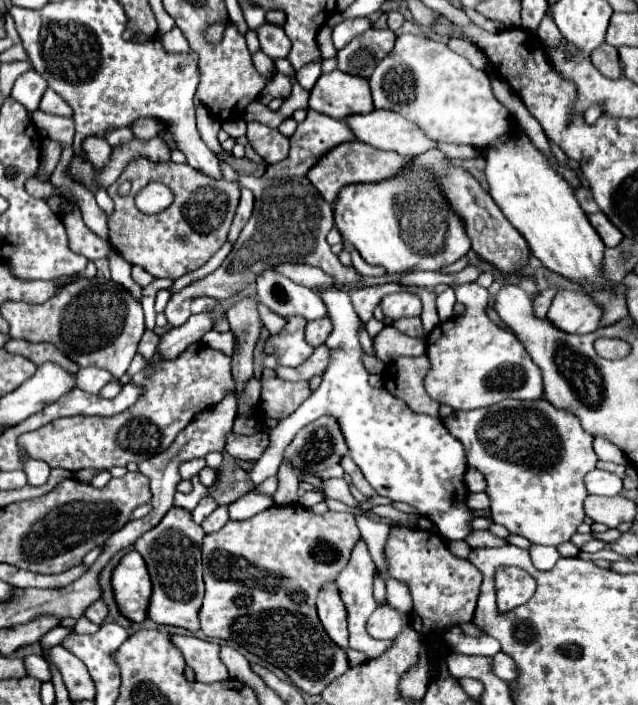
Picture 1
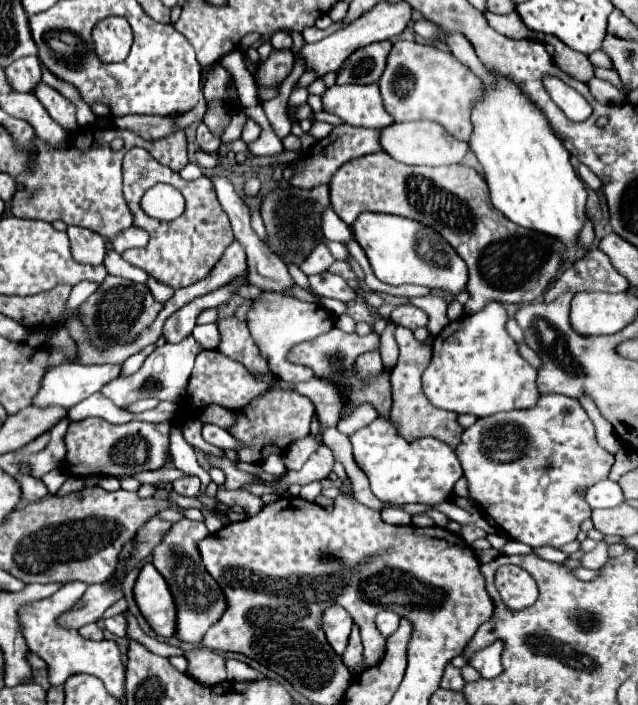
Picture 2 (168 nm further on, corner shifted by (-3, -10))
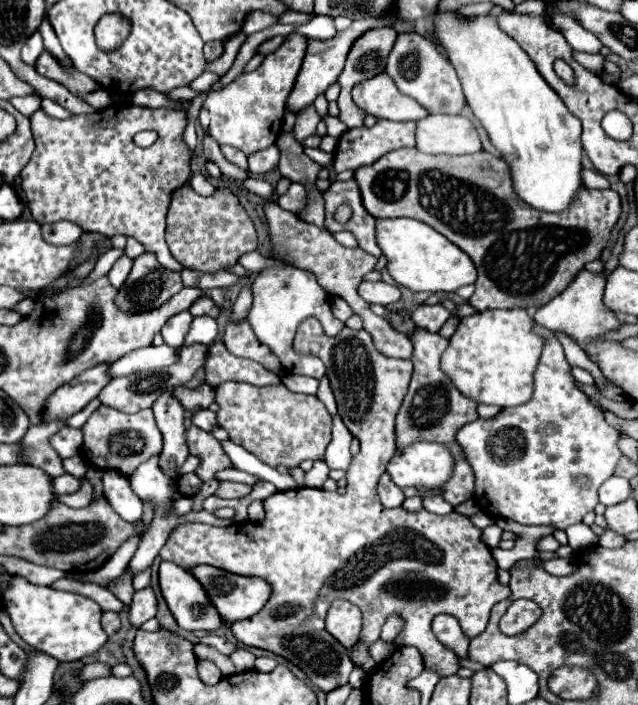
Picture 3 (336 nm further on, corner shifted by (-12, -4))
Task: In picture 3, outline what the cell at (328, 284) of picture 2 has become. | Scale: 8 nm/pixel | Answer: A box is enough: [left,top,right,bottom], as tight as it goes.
[360,281,400,307]

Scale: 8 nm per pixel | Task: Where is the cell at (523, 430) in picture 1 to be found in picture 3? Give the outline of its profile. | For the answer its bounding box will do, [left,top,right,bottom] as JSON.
[456,325,622,529]

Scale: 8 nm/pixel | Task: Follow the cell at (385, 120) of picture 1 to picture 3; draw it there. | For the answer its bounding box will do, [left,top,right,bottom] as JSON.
[416,115,482,153]

